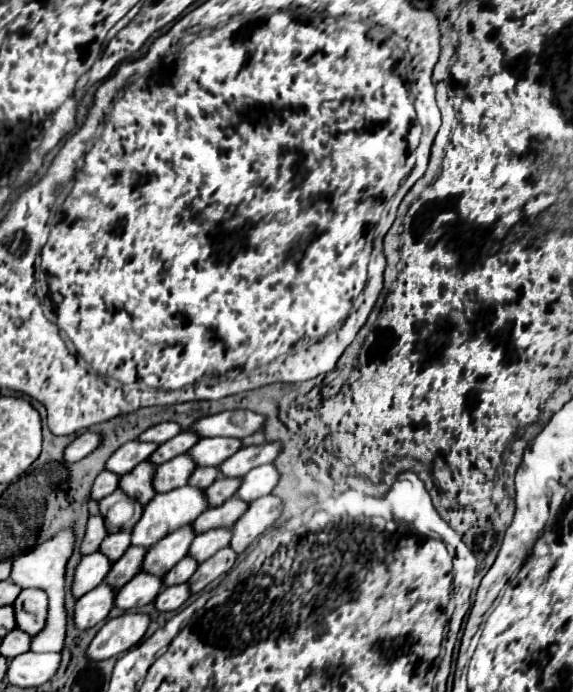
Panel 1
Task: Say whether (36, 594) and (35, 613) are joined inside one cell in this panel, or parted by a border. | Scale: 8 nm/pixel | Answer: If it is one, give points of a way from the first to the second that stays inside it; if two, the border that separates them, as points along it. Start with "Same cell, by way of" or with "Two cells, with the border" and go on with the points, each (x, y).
Same cell, by way of (40, 604)

